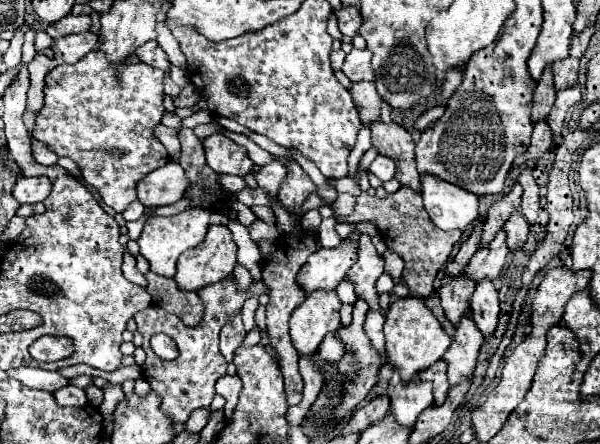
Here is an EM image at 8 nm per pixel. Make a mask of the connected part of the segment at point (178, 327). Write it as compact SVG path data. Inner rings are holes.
M232 276L220 284L212 284L212 288L202 288L198 292L198 296L204 302L206 314L202 318L202 322L194 328L182 324L182 320L170 312L164 312L160 306L152 304L140 312L134 314L134 320L138 324L140 334L144 336L144 344L142 348L146 350L146 362L140 366L142 368L142 376L148 380L148 384L152 386L152 390L162 398L162 412L174 422L174 424L184 424L188 420L188 416L198 410L198 408L208 408L216 390L214 384L218 378L222 378L226 374L226 360L224 356L220 356L218 350L218 334L220 328L230 320L232 312L240 310L240 302L244 302L250 296L260 296L264 294L266 288L262 282L254 282L252 290L244 292L244 296L240 296L240 292L236 292L236 288L232 288ZM152 334L166 334L170 336L180 354L174 360L162 360L160 356L154 354L152 346L150 346L150 338Z

